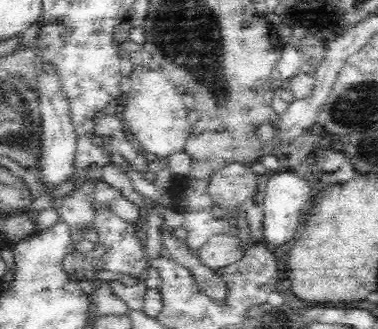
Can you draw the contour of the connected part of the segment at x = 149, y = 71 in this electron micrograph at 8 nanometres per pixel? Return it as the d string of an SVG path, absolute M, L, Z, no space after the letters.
M157 67L139 68L132 79L127 104L121 108L120 115L125 119L125 126L136 146L142 153L153 154L159 159L184 152L190 130L184 95Z

